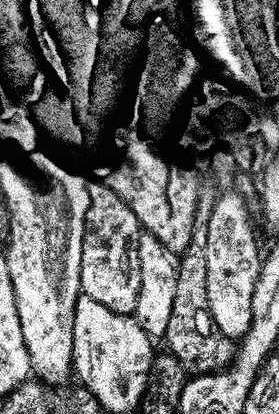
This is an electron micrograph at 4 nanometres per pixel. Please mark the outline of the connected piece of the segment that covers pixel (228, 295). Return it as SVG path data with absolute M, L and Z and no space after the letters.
M221 193L206 220L206 292L214 324L228 338L243 338L252 323L254 284L260 275L262 259L252 231L252 218L240 194Z

